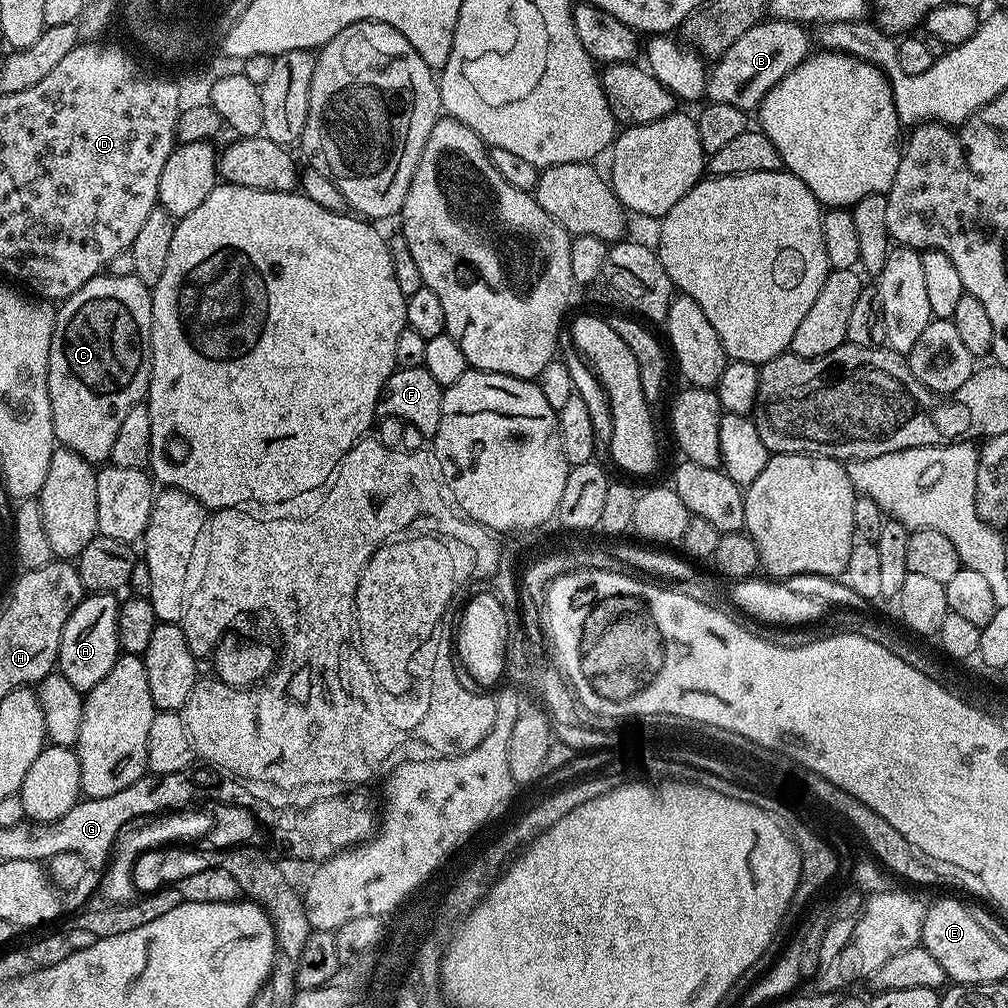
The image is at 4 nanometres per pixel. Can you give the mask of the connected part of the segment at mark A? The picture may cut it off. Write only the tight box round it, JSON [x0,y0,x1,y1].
[58,592,122,694]

